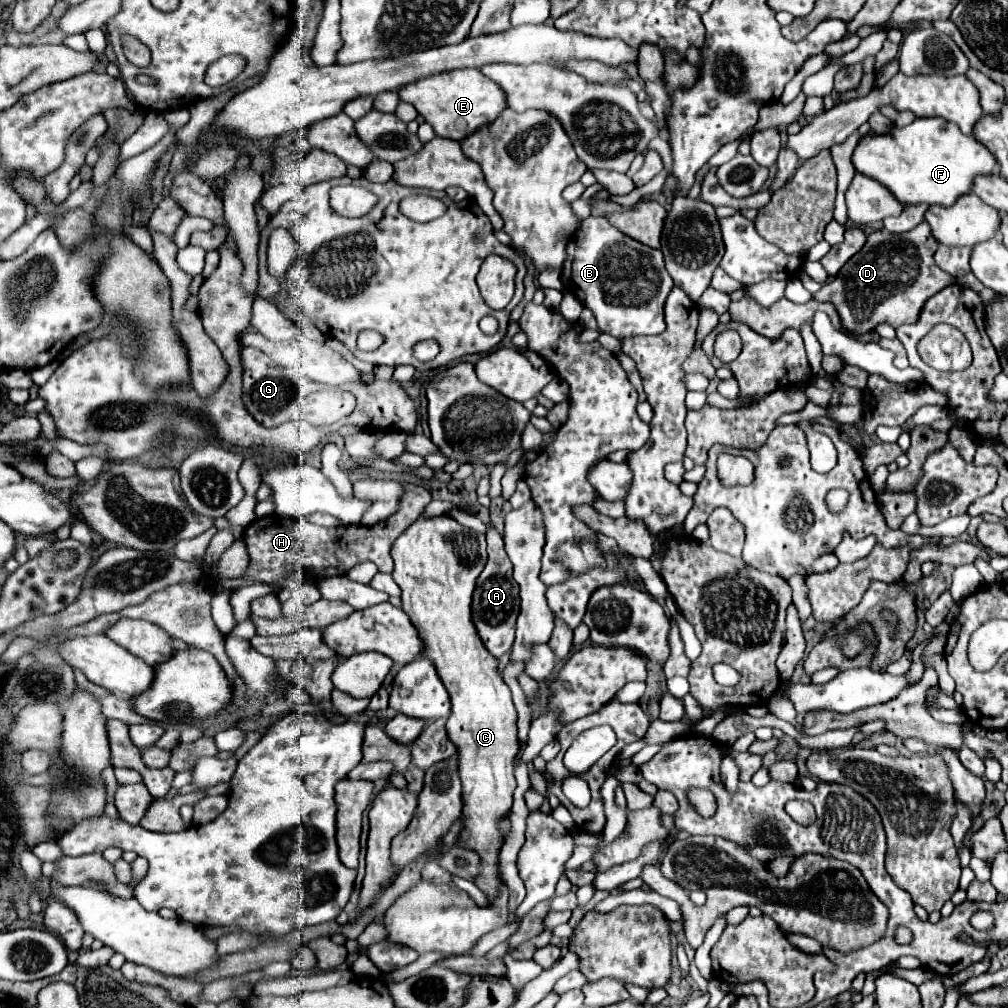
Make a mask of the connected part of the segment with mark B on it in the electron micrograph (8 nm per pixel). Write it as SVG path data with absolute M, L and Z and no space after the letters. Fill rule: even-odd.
M604 217L584 219L582 227L578 227L578 231L570 237L568 259L562 267L562 281L572 293L576 293L580 303L584 303L584 307L588 307L594 313L600 331L610 333L616 339L626 339L634 335L658 335L666 329L664 315L662 315L662 303L666 301L666 295L670 293L674 283L668 271L664 269L662 251L646 247L622 235Z

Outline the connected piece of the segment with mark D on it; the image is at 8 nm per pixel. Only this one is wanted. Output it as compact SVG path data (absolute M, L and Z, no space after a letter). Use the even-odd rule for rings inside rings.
M922 223L922 227L902 235L894 235L884 229L872 231L866 245L838 271L830 283L822 285L816 299L834 303L842 315L844 327L852 333L868 333L882 321L888 321L892 327L914 323L922 303L926 303L926 299L936 295L942 287L954 283L954 277L934 263L936 249L938 243L934 243L928 223Z

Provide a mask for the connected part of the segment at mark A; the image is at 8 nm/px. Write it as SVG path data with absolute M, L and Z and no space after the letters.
M494 525L488 527L486 539L488 539L488 563L482 575L478 577L472 611L474 611L474 625L478 627L478 635L482 635L486 649L494 657L502 657L512 649L514 643L516 617L520 613L520 597L518 597L518 583L512 577L512 563L504 551L502 535L494 529Z

